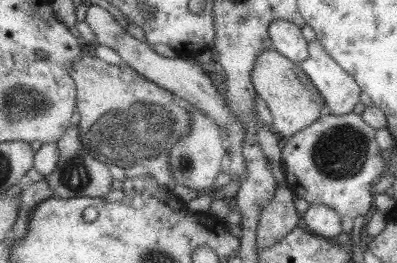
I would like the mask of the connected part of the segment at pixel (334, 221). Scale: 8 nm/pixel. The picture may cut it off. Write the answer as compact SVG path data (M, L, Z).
M310 205L309 208L301 214L300 224L312 234L325 237L333 237L342 231L340 225L340 216L323 205Z

